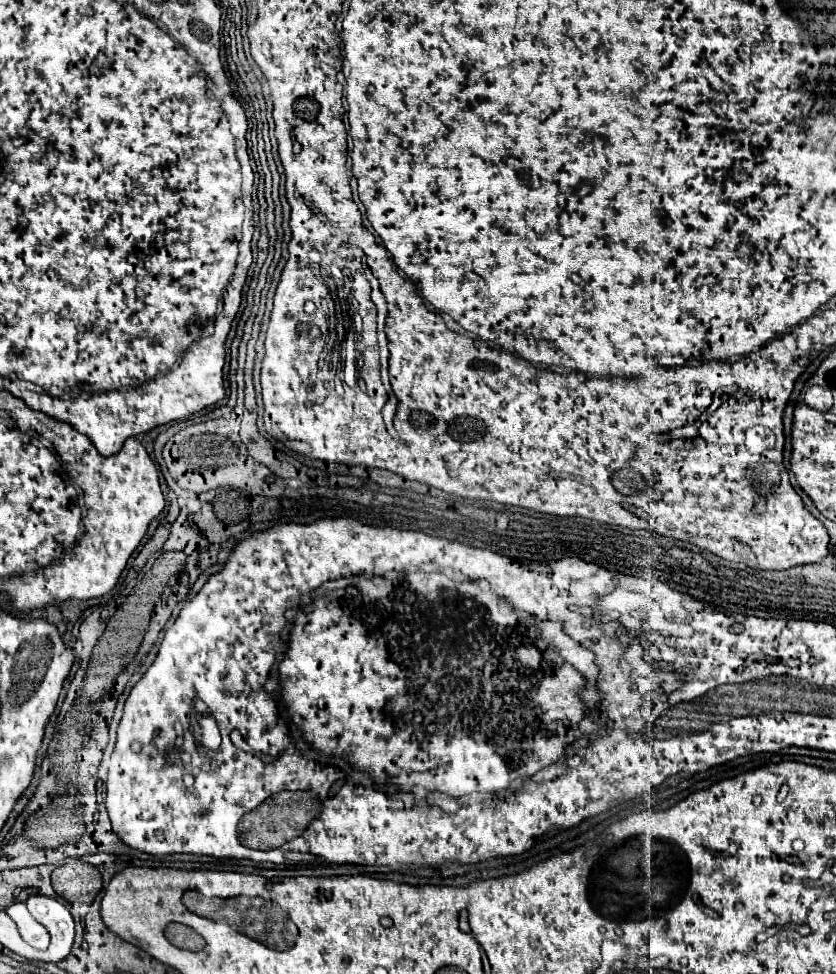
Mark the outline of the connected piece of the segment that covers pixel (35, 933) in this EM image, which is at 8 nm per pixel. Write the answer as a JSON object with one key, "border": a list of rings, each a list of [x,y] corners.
{"border":[[[21,902],[13,904],[11,906],[11,918],[19,926],[19,932],[21,932],[23,940],[27,944],[31,944],[37,950],[47,950],[49,948],[49,932],[43,926],[39,926],[39,922],[35,922],[31,918],[25,904],[21,904]]]}

